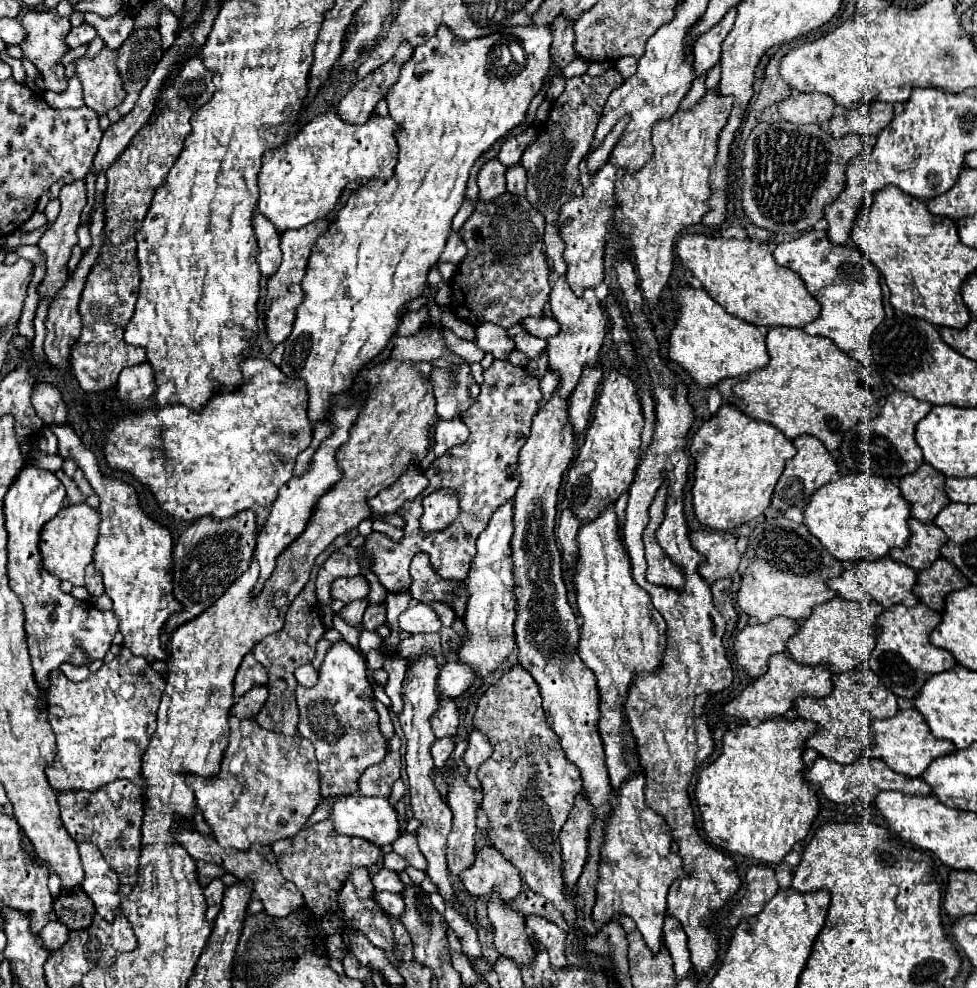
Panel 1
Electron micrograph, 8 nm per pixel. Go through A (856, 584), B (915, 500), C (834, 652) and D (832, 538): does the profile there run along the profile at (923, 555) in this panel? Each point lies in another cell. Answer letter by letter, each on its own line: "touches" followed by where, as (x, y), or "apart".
A: touches (902, 563)
B: touches (920, 521)
C: apart
D: touches (906, 542)

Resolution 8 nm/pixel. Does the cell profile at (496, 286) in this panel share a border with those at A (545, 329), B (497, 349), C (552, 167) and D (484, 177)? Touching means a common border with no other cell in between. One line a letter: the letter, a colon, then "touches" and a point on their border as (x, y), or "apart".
A: touches (531, 316)
B: touches (487, 321)
C: touches (535, 208)
D: touches (478, 189)

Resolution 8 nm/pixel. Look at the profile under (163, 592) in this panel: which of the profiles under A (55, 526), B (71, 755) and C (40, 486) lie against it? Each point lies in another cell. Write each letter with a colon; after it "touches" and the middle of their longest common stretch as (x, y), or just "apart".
A: touches (97, 536)
B: touches (134, 654)
C: touches (117, 618)

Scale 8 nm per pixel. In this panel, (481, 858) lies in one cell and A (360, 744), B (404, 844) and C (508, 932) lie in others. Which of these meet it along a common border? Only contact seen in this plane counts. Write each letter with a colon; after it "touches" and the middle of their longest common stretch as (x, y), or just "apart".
A: apart
B: apart
C: touches (500, 895)

